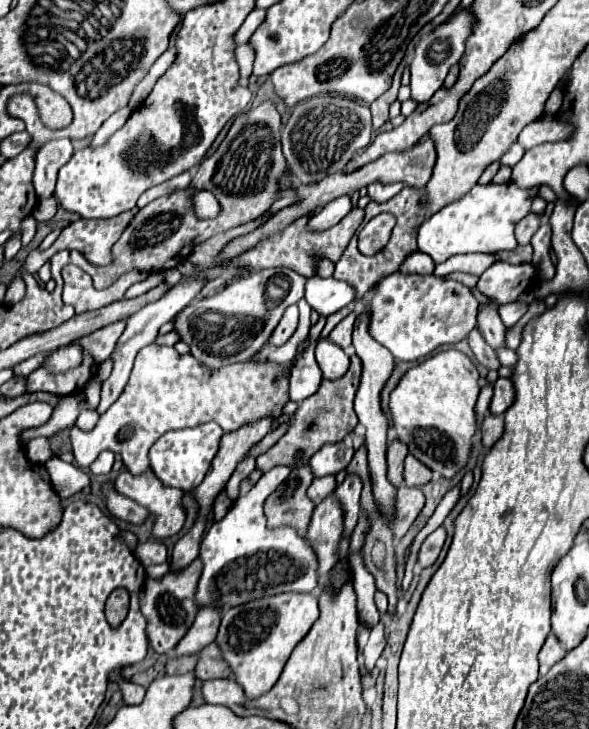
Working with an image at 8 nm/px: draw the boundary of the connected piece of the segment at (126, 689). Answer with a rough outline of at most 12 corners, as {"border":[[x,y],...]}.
{"border":[[123,682],[125,704],[139,704],[145,688],[133,682]]}

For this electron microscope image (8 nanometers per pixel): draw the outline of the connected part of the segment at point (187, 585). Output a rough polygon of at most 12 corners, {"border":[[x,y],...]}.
{"border":[[197,558],[147,580],[141,612],[157,654],[171,652],[199,604]]}

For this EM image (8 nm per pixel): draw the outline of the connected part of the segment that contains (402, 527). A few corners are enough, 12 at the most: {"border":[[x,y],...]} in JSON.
{"border":[[397,488],[395,538],[403,538],[425,506],[419,488]]}

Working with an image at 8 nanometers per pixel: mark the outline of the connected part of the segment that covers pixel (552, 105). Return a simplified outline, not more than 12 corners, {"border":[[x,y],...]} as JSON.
{"border":[[563,88],[549,96],[545,114],[557,114],[563,102]]}

